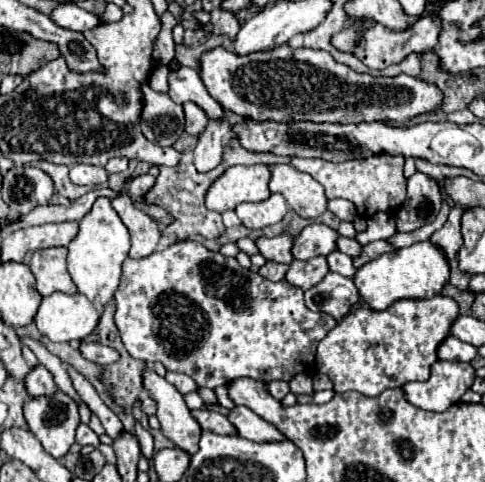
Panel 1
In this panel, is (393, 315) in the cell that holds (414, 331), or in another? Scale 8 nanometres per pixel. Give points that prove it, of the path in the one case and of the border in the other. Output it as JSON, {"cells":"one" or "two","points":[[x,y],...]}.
{"cells":"one","points":[[402,327]]}

